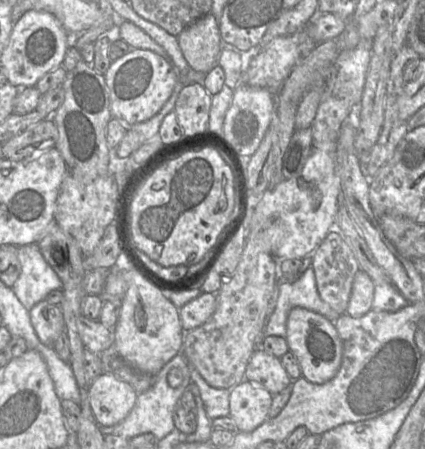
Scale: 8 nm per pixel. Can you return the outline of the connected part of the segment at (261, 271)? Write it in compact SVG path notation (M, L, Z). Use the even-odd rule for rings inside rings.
M247 239L239 264L233 276L216 293L216 310L203 325L185 331L182 353L188 364L214 388L232 389L245 379L247 364L257 348L261 348L263 330L267 322L267 308L279 276L279 260L265 252L253 239Z

